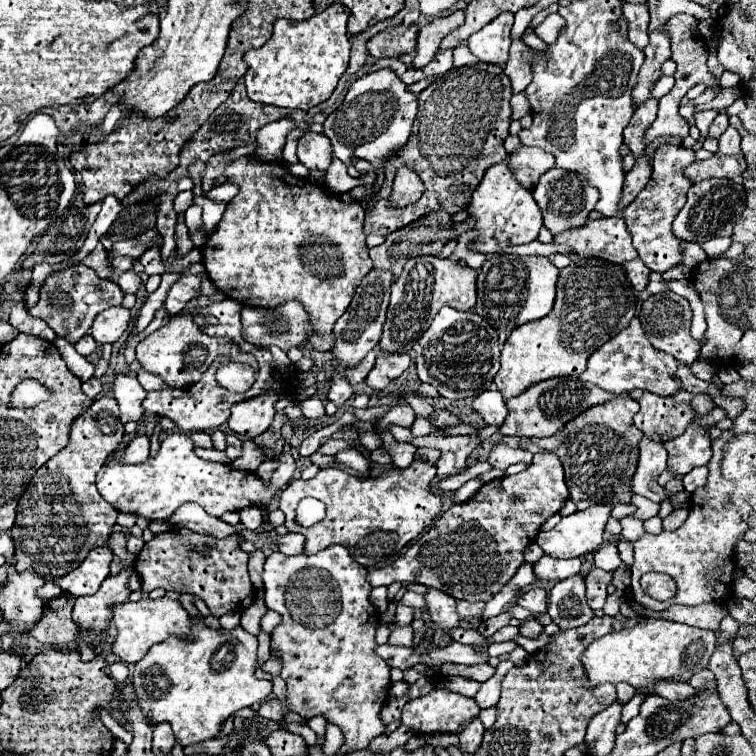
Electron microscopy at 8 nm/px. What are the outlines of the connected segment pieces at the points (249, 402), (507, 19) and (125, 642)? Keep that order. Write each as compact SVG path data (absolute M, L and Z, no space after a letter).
M265 391L253 399L245 399L231 405L231 417L227 421L229 429L247 437L255 439L261 435L273 421L275 403L279 401L281 391Z
M501 13L497 19L493 19L481 31L469 37L471 53L479 61L493 63L493 65L505 65L509 61L511 27L513 27L513 13Z
M145 597L139 601L125 601L125 603L113 605L111 611L113 611L111 623L117 627L117 637L111 651L123 663L137 663L139 659L143 659L143 655L147 653L151 645L161 643L169 635L177 635L183 639L191 637L191 629L189 629L191 623L189 623L187 611L179 605L179 601L169 599L169 597L161 597L161 599Z

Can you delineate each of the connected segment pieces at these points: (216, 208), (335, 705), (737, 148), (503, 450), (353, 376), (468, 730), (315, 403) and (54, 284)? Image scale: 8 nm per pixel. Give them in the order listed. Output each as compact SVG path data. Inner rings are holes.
M199 197L199 205L203 207L203 227L207 233L211 233L213 227L217 227L217 223L221 221L221 215L223 215L227 203L215 203L211 199Z
M331 545L315 555L293 557L275 551L265 561L263 583L267 607L283 615L283 621L271 633L271 653L283 661L281 677L287 683L287 697L285 703L279 697L263 701L257 713L277 723L285 721L285 711L299 713L303 719L323 715L345 735L345 745L339 749L339 755L365 749L373 737L385 731L381 721L381 707L389 697L391 683L391 667L381 657L373 655L373 647L377 647L373 643L373 635L379 625L379 613L369 601L373 587L367 581L367 569L355 563L345 545Z
M729 127L721 137L719 137L719 155L741 155L741 135L737 129Z
M495 445L491 449L487 461L495 469L507 469L513 463L525 463L525 465L529 465L533 461L533 453L531 451L523 451L523 449L511 449L507 445Z
M369 351L367 357L357 367L353 367L353 371L349 371L349 381L353 385L355 383L361 383L369 375L369 371L373 369L373 363L375 363L375 351Z
M475 717L471 723L465 725L463 731L457 733L457 737L459 737L459 747L461 747L463 751L467 751L467 753L475 753L475 751L479 749L479 745L481 745L483 733L485 733L485 727L483 727L481 719Z
M311 396L309 399L301 401L301 409L303 409L303 415L309 419L319 419L325 415L325 407L321 405L317 396Z
M81 263L55 273L47 277L39 291L39 301L27 309L31 317L43 319L57 335L67 337L71 343L77 343L83 335L89 333L89 327L93 319L99 315L99 311L105 311L113 305L123 303L123 291L117 283L109 279L101 279L91 267L85 267Z

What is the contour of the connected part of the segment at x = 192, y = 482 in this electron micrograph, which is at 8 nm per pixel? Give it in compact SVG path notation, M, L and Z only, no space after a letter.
M173 433L168 435L161 443L158 454L151 459L150 457L141 463L141 465L123 465L121 463L122 453L118 451L115 453L111 463L109 465L103 465L101 471L97 473L97 489L99 493L103 495L103 499L107 503L111 503L117 511L123 511L123 513L133 513L133 515L141 515L141 517L147 517L151 521L167 521L169 515L173 515L173 511L185 503L185 501L195 501L199 503L209 515L213 517L221 517L225 511L239 511L243 507L249 507L249 505L257 505L257 507L267 507L273 499L273 495L277 491L281 491L291 479L293 479L293 473L295 473L295 459L291 453L275 453L271 455L273 451L267 449L265 451L265 461L267 459L273 459L277 461L277 469L273 471L273 477L269 483L265 483L261 477L257 477L253 471L237 471L233 469L231 465L225 465L225 463L213 463L213 461L203 461L203 459L197 457L193 451L193 443L189 434Z

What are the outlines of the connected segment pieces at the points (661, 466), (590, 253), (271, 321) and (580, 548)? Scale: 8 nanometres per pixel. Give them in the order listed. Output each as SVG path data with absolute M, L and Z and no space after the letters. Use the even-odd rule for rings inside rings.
M643 437L639 441L639 463L631 479L631 493L661 503L665 499L665 489L657 483L657 477L665 471L665 467L667 467L667 451L663 443Z
M589 219L581 227L555 235L553 245L571 247L579 257L599 257L611 263L625 263L637 257L637 251L631 245L631 233L623 219Z
M299 301L281 303L277 307L243 307L241 309L241 325L243 325L243 337L249 343L255 343L255 345L261 345L261 347L277 345L285 353L291 347L303 349L307 339L313 335L307 311Z
M605 503L591 505L583 511L563 517L551 531L539 533L535 543L551 557L579 557L599 549L603 529L611 517L611 507Z

